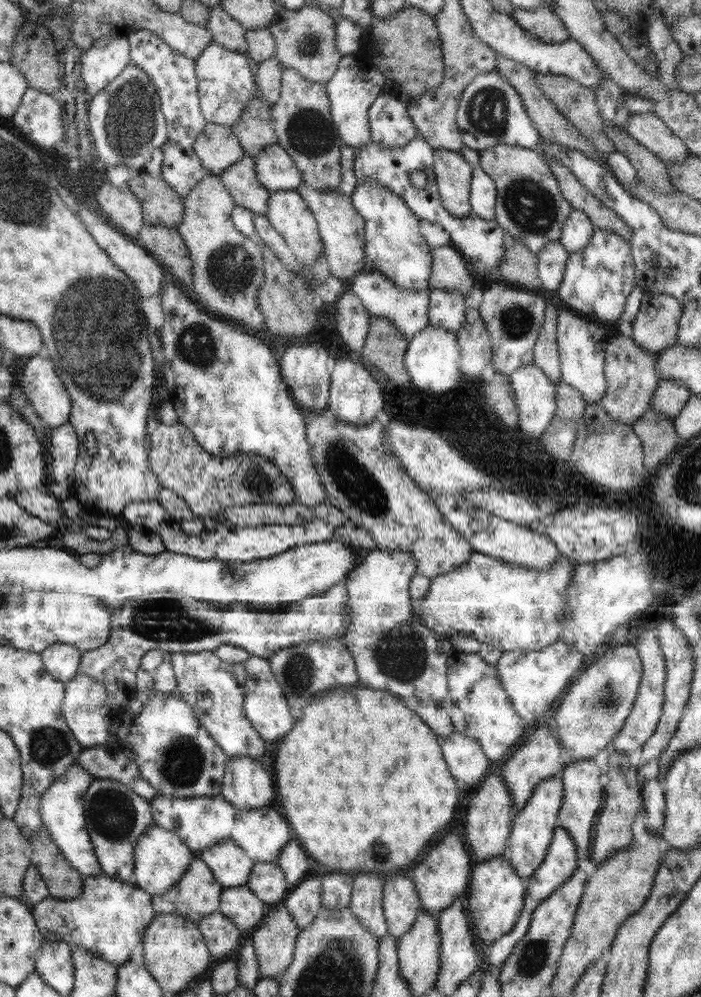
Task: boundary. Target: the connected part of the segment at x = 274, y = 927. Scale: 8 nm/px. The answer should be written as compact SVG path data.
M282 902L269 909L261 924L250 931L259 964L259 978L276 977L290 966L300 931Z

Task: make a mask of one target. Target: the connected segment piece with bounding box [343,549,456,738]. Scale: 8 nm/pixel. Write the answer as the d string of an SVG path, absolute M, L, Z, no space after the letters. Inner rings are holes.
M384 550L371 551L362 564L352 568L352 573L346 576L346 590L348 591L348 618L350 618L350 624L346 629L343 636L343 643L345 647L351 652L352 658L355 662L355 669L358 676L359 686L367 687L372 690L384 690L391 692L400 697L404 703L404 706L413 710L439 737L448 736L453 731L453 724L451 721L450 713L448 712L448 684L447 684L447 668L449 657L456 651L449 638L440 639L431 628L428 628L425 624L422 624L417 616L414 614L414 606L412 606L411 596L409 593L409 585L412 580L412 576L417 574L417 562L412 558L412 554L408 552L386 552Z

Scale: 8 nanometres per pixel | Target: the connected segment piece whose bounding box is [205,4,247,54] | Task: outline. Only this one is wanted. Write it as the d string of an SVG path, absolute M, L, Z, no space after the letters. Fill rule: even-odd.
M220 4L209 7L209 21L205 27L211 32L213 42L224 48L246 53L246 29L234 20Z

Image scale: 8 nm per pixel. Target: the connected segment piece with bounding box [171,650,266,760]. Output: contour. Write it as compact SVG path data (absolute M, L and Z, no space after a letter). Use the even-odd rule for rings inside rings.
M214 651L172 652L171 663L178 686L178 696L188 704L196 718L229 758L248 756L260 760L266 741L248 720L244 710L244 663L224 662Z

